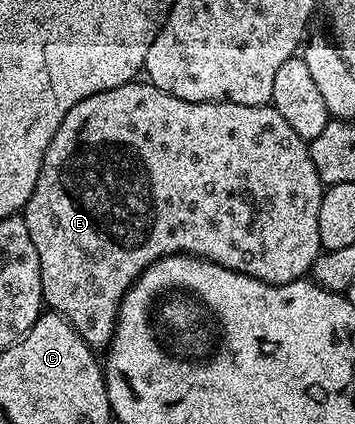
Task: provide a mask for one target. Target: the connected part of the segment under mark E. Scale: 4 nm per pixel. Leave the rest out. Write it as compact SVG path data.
M133 82L118 86L114 90L99 92L78 102L78 106L74 106L70 114L62 118L62 126L58 126L54 138L50 138L50 146L44 152L42 170L38 174L34 194L30 194L28 203L22 209L22 215L26 230L30 230L30 242L34 242L34 250L38 250L45 305L66 318L66 322L74 326L76 333L92 349L100 350L112 343L120 303L132 288L132 283L151 264L167 256L199 256L201 260L208 260L211 264L235 272L245 272L255 280L267 284L289 284L305 279L322 251L318 234L318 210L322 206L324 189L325 185L321 184L318 170L314 168L314 162L308 153L308 144L301 136L294 134L294 129L288 125L286 118L282 118L282 114L278 114L276 108L268 104L242 106L223 102L186 102L174 94L166 94L166 90L158 90L153 84Z

